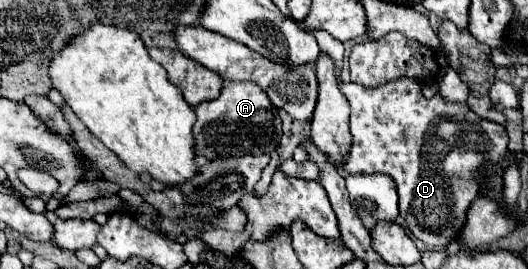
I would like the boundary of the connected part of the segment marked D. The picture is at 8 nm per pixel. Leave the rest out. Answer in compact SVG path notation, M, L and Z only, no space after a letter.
M412 79L390 81L376 89L366 89L356 83L342 83L340 91L350 103L350 135L352 145L346 161L340 165L344 173L372 175L386 173L394 179L400 195L400 215L404 217L410 233L430 247L446 247L466 221L468 205L478 197L480 175L478 171L488 163L498 163L506 155L508 137L502 125L482 119L470 111L466 103L446 103L440 95L426 99L422 89Z

